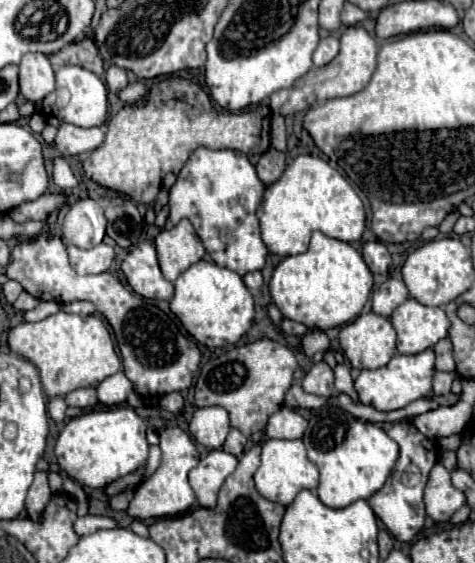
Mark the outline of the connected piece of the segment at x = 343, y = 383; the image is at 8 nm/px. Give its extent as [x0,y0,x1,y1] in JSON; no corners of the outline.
[335,364,359,404]

